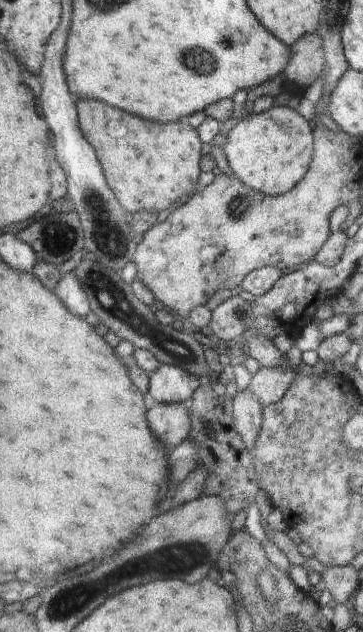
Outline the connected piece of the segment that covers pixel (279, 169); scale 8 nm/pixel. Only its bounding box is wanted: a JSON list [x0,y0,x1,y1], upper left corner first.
[223,106,313,196]

